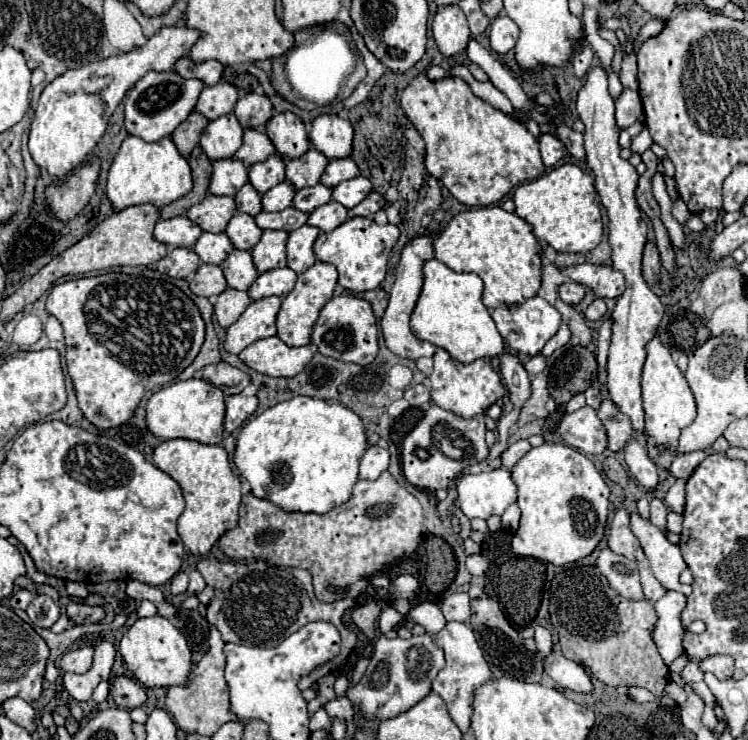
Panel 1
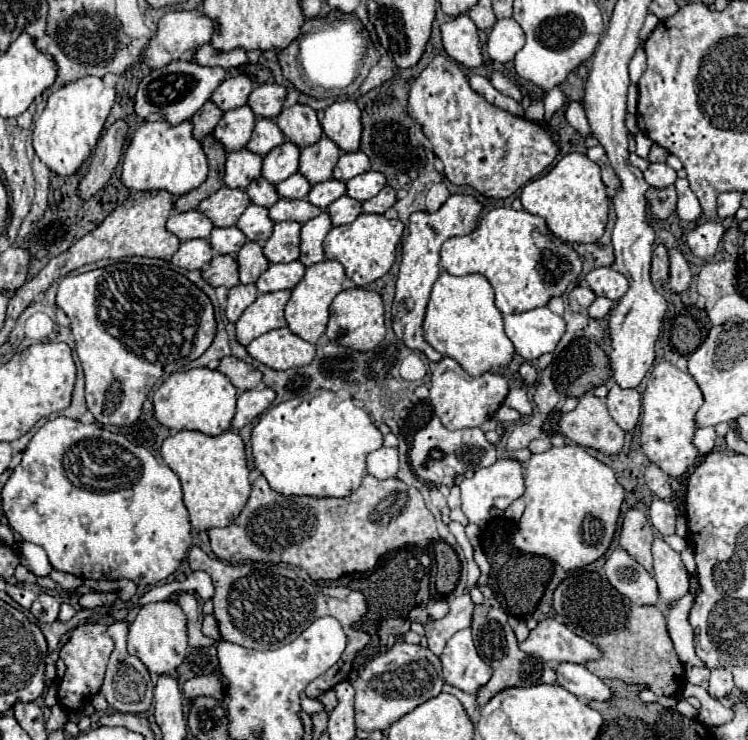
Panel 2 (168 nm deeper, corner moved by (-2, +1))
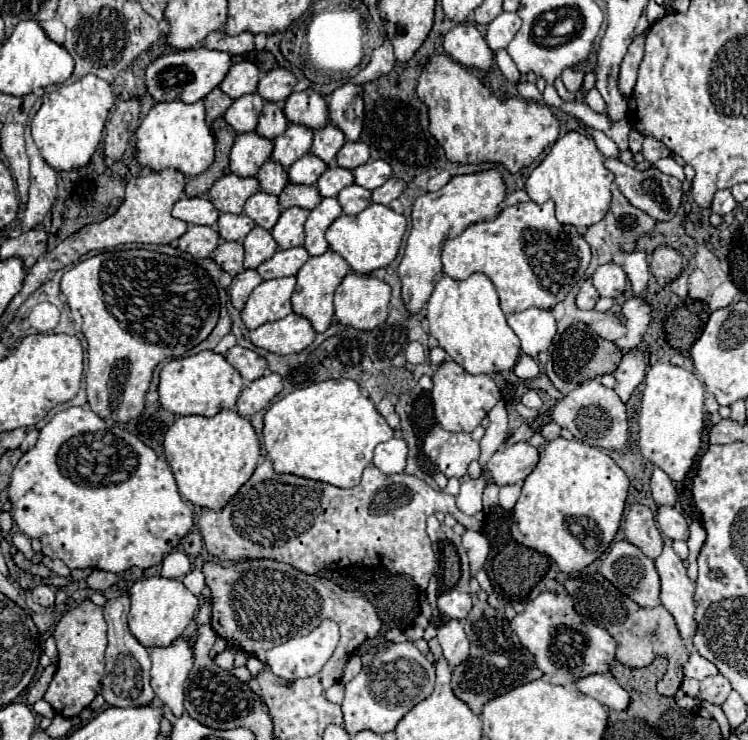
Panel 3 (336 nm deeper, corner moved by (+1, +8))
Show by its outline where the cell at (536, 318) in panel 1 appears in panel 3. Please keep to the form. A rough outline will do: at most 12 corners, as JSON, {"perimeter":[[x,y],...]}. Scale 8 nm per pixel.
{"perimeter":[[550,310],[508,316],[522,352],[536,358],[556,334]]}

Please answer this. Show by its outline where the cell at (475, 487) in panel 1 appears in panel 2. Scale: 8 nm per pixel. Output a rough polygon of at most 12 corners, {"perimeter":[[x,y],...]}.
{"perimeter":[[499,459],[459,483],[461,509],[481,529],[493,507],[525,491],[523,467]]}

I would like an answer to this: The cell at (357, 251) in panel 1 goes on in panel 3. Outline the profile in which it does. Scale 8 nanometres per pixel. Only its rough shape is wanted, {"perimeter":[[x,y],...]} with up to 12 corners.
{"perimeter":[[390,206],[342,214],[326,232],[354,272],[386,268],[408,222]]}

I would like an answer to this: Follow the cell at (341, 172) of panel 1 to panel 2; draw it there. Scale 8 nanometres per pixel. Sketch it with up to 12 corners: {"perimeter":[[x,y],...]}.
{"perimeter":[[361,151],[341,153],[333,177],[349,181],[369,171],[369,159]]}

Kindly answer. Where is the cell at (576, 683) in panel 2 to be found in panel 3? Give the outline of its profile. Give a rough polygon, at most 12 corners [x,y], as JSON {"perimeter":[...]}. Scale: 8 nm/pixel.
{"perimeter":[[612,676],[578,680],[580,692],[622,712],[630,694]]}

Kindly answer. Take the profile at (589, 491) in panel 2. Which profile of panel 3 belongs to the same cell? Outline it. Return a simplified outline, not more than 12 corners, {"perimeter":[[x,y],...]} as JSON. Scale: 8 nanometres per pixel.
{"perimeter":[[550,440],[510,532],[580,572],[614,540],[630,480]]}

